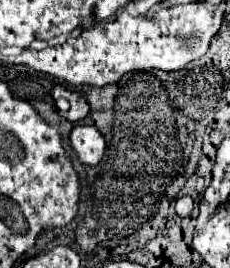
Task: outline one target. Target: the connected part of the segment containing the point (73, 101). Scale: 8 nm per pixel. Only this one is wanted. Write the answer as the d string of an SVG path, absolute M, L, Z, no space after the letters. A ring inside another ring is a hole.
M56 85L56 87L52 89L52 99L56 101L56 99L60 99L60 97L64 97L64 99L70 101L70 111L62 113L62 117L66 117L68 121L82 121L82 119L90 113L90 105L88 105L88 101L86 101L80 93Z

